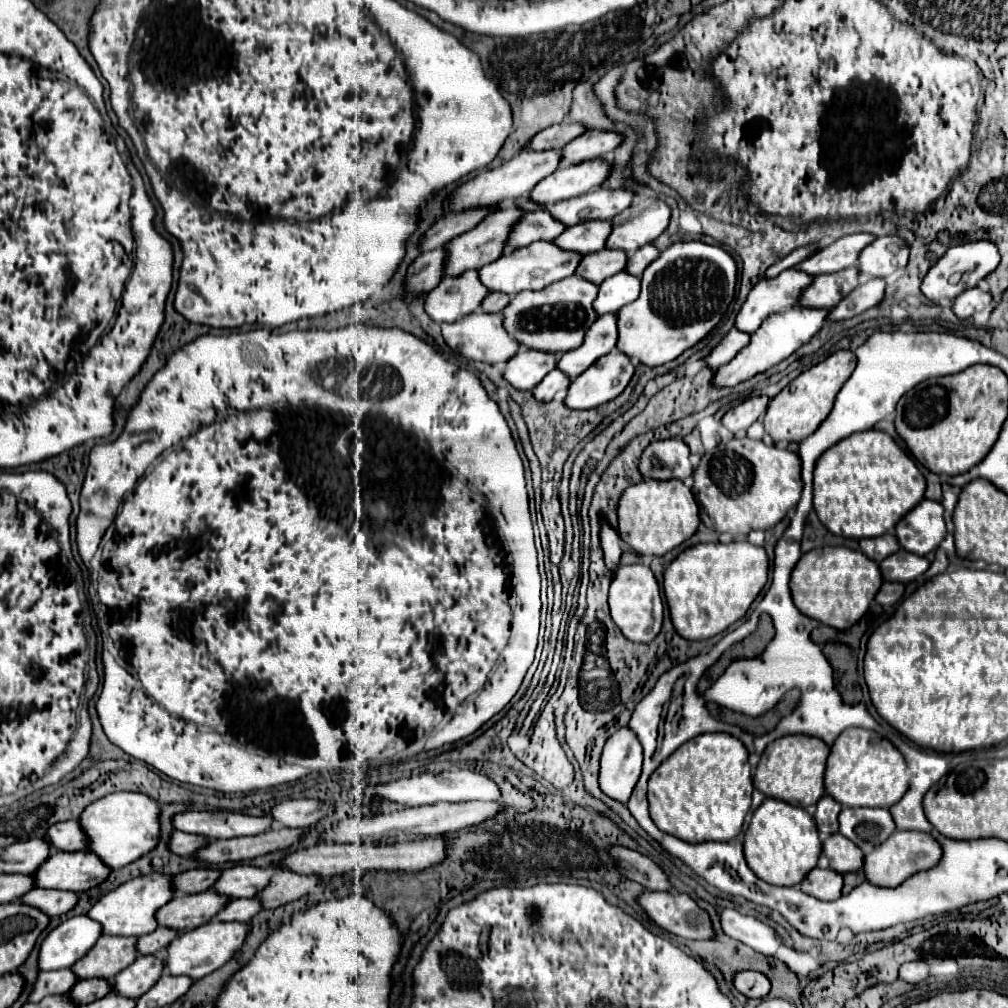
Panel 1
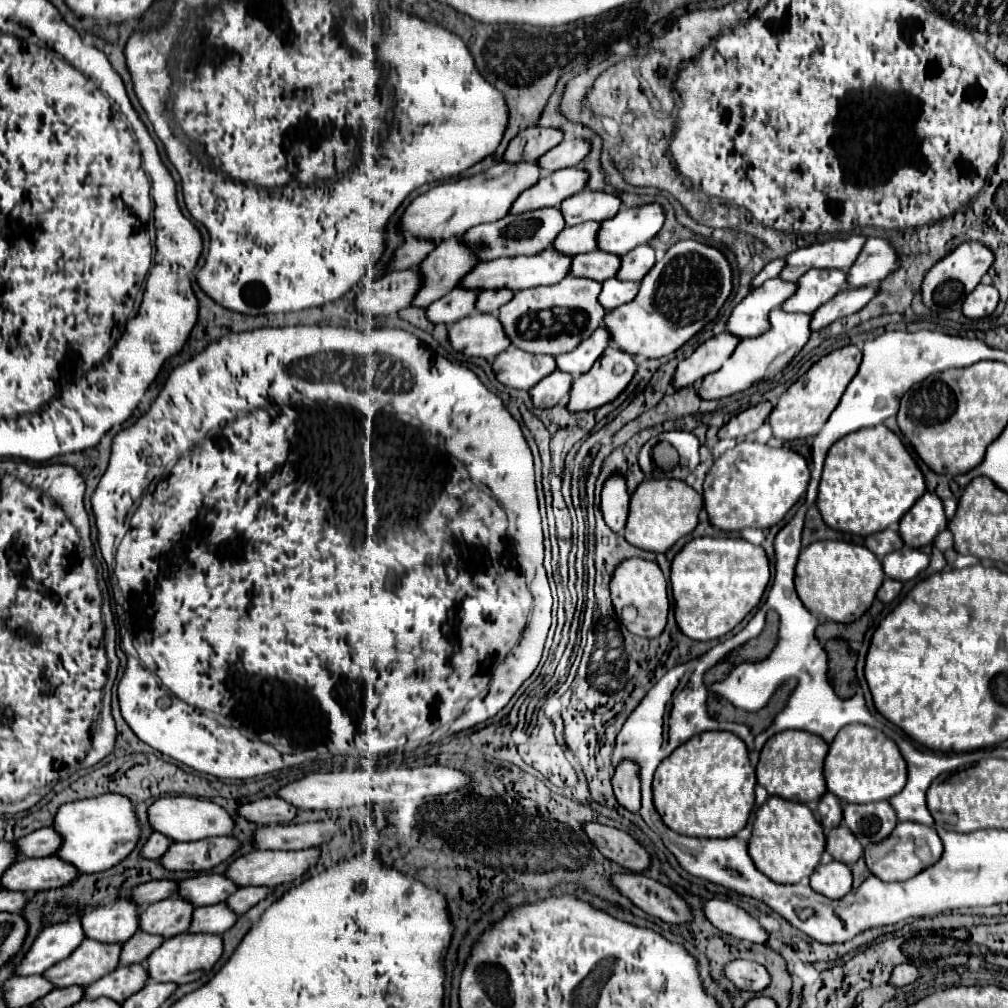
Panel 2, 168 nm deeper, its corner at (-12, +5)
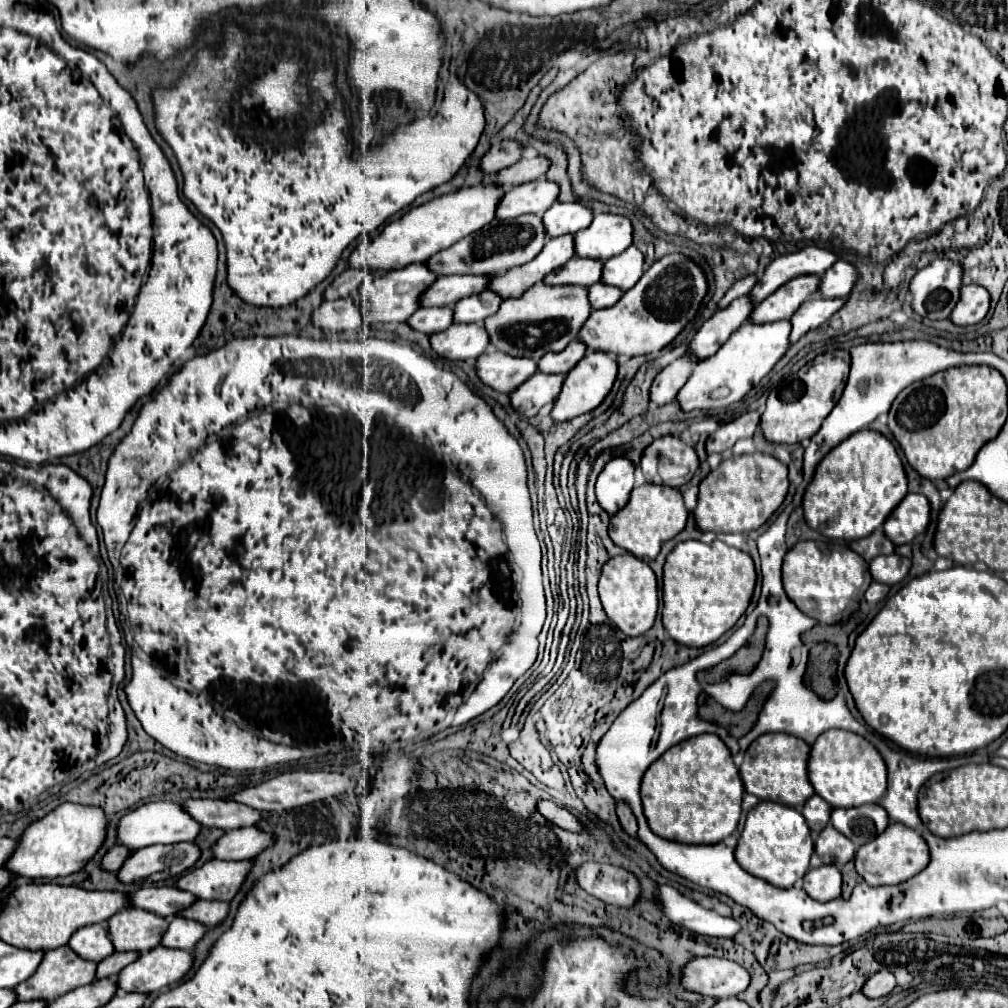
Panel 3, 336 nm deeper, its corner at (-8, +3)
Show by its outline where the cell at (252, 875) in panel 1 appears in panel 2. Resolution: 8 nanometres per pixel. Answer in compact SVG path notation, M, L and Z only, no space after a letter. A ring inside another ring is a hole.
M205 874L177 882L177 896L185 898L193 906L219 904L225 898L229 898L229 894L233 892L235 892L235 884L221 874L211 874L211 876Z

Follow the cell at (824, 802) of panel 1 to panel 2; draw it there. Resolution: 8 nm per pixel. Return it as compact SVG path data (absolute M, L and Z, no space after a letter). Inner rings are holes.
M825 792L817 804L817 814L819 814L819 820L821 820L821 826L823 826L823 832L827 834L831 828L839 826L841 824L841 802L831 794L831 792Z

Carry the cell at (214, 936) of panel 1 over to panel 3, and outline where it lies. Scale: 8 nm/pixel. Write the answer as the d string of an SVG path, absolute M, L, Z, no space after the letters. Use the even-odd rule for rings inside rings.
M157 946L143 952L133 964L119 972L119 988L127 992L157 992L177 984L191 968L193 954L179 948Z

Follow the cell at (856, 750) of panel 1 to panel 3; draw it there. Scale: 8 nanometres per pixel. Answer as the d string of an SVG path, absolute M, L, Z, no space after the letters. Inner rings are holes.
M823 732L811 748L807 770L815 794L819 794L833 808L851 808L873 800L879 802L887 790L887 764L881 752L867 738L853 732Z

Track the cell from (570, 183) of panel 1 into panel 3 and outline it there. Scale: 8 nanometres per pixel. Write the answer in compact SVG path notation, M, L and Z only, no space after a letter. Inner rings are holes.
M547 178L513 186L497 206L497 218L507 220L521 214L541 216L545 210L553 206L557 196L559 196L559 186Z

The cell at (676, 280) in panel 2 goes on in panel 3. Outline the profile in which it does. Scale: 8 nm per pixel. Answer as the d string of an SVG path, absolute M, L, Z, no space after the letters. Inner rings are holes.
M681 252L667 254L659 258L615 306L593 310L585 328L581 328L581 338L591 350L627 356L655 356L697 316L707 290L707 276L695 260Z

